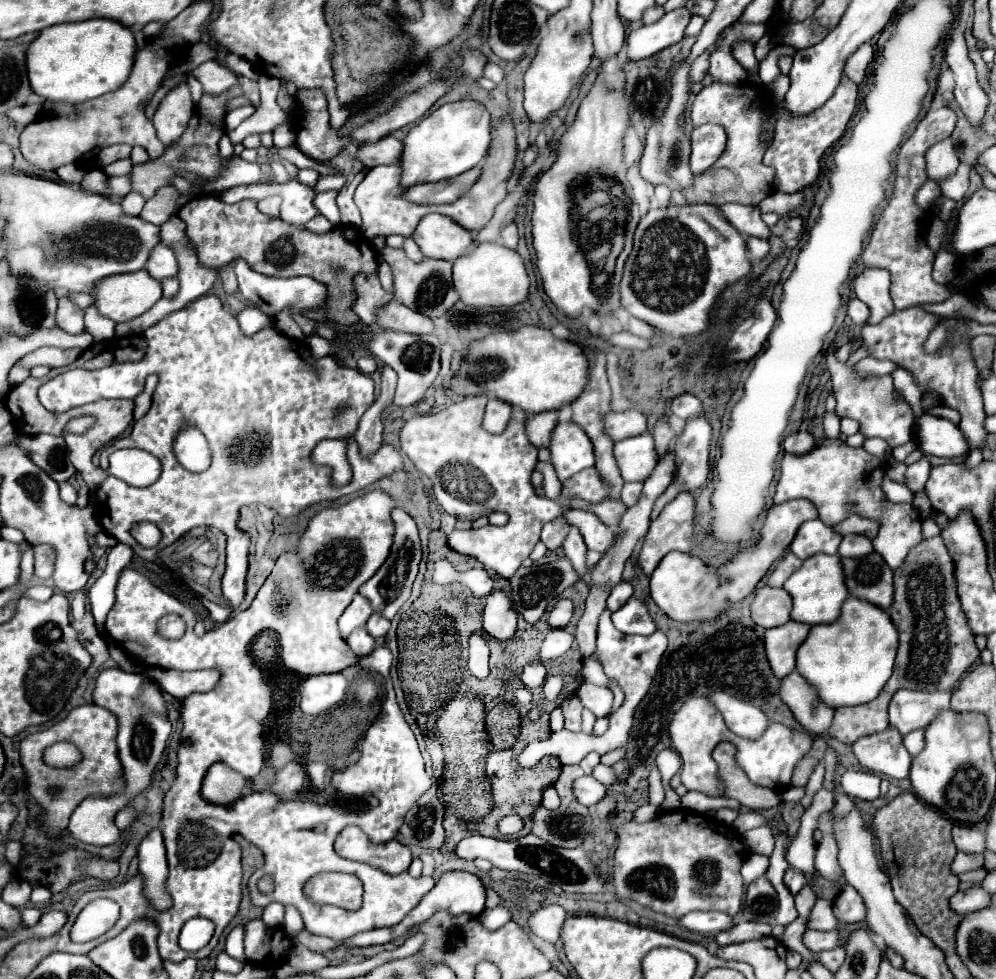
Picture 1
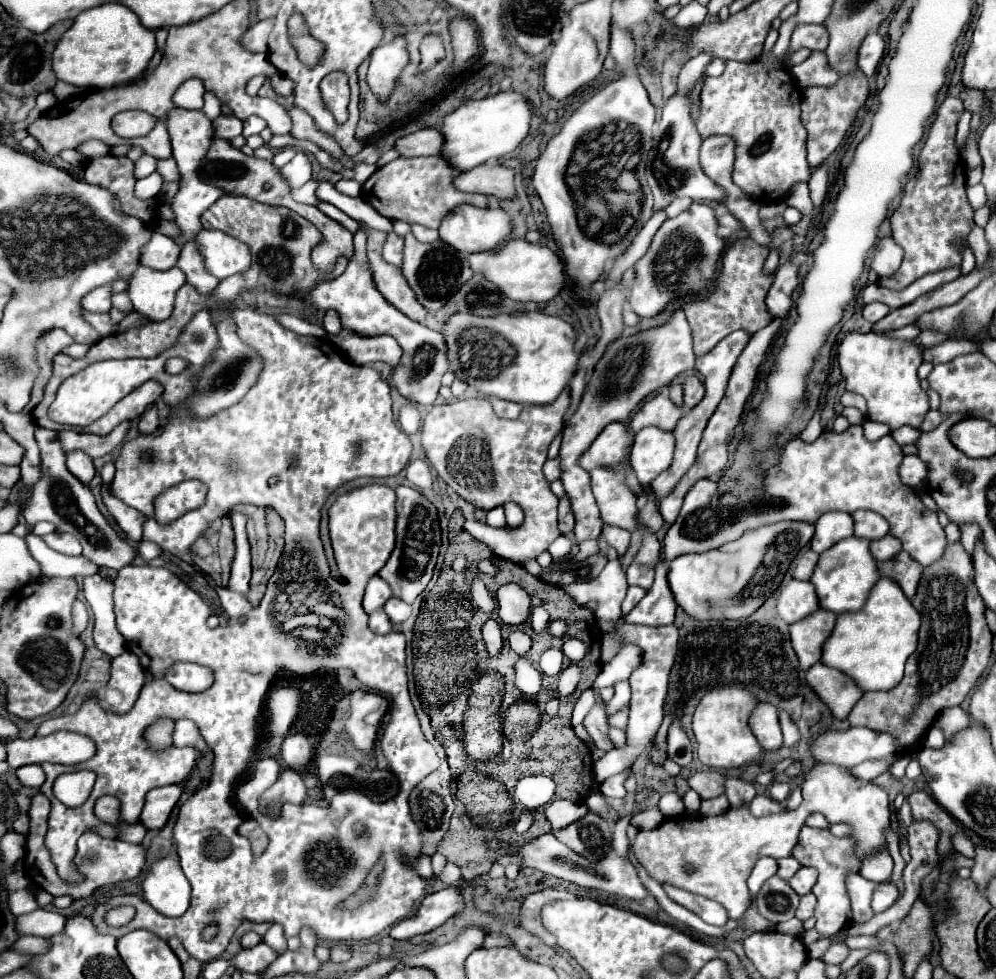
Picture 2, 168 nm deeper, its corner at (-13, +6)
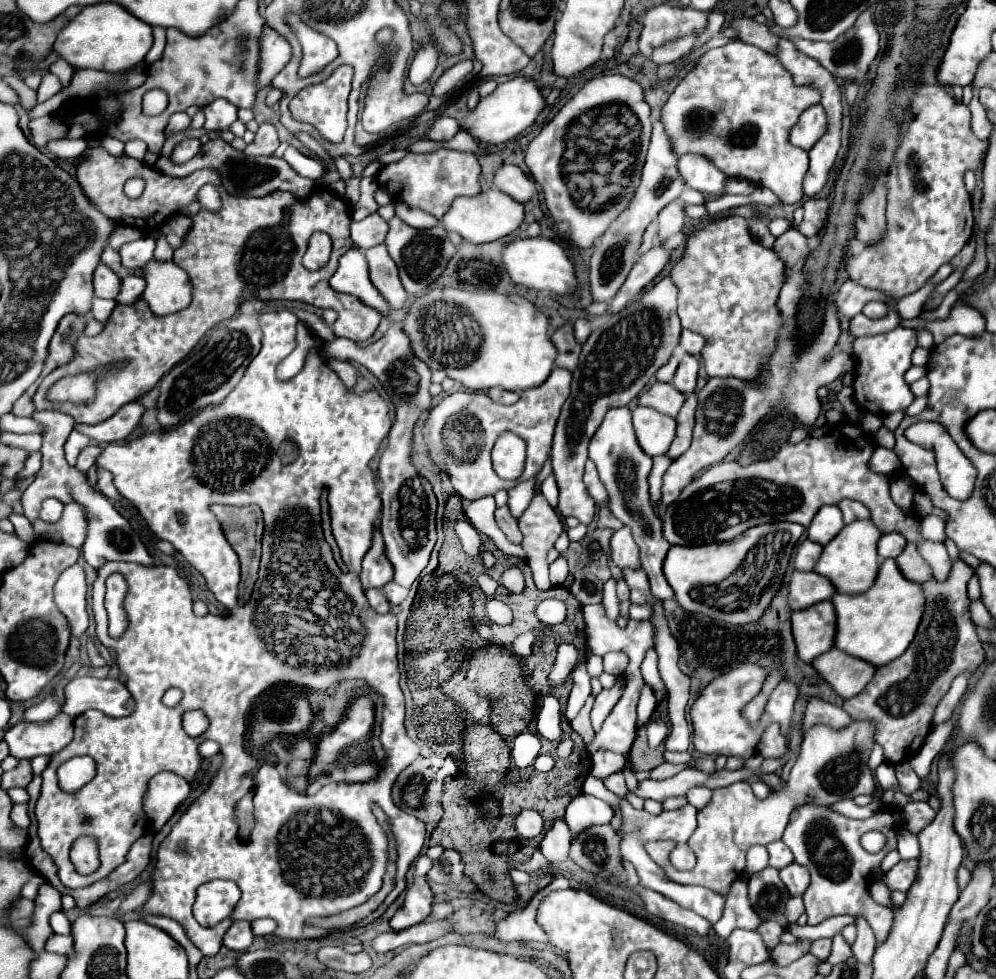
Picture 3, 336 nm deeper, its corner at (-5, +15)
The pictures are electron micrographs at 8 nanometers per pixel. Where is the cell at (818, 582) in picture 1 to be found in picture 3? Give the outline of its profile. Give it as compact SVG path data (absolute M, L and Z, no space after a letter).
M869 519L853 521L841 529L841 533L823 549L819 563L815 565L815 573L825 575L837 587L839 593L863 593L867 591L877 577L879 571L879 555L877 541L881 539L881 531Z

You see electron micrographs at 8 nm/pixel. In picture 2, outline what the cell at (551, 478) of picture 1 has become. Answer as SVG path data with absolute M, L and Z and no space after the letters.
M603 526L601 538L603 538L609 546L613 546L619 554L623 554L623 552L627 550L627 546L629 546L631 534L629 534L627 530L623 530L623 528L617 528L617 526Z

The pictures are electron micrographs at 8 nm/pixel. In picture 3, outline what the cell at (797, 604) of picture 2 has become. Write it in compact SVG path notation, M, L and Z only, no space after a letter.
M795 571L791 575L791 581L789 581L789 605L793 611L797 609L805 609L805 607L811 607L819 601L825 601L825 599L831 599L835 593L833 589L833 583L815 573L815 571Z

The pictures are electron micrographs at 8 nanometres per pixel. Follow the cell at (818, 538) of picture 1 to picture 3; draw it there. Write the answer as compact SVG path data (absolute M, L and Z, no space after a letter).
M825 505L813 517L811 525L807 527L807 535L811 541L819 545L827 545L841 529L843 529L841 511L837 509L837 505Z

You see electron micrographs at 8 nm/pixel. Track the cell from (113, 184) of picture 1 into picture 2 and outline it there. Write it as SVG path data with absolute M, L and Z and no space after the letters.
M143 154L137 162L135 162L135 178L139 180L139 178L145 178L145 176L149 176L151 172L155 172L155 158L153 156L147 156L147 154Z

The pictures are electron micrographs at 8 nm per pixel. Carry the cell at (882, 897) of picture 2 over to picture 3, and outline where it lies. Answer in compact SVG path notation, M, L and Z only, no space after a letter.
M919 859L899 861L889 873L885 873L887 885L889 885L893 891L907 891L909 885L913 885L913 881L915 881L917 863L919 863Z

